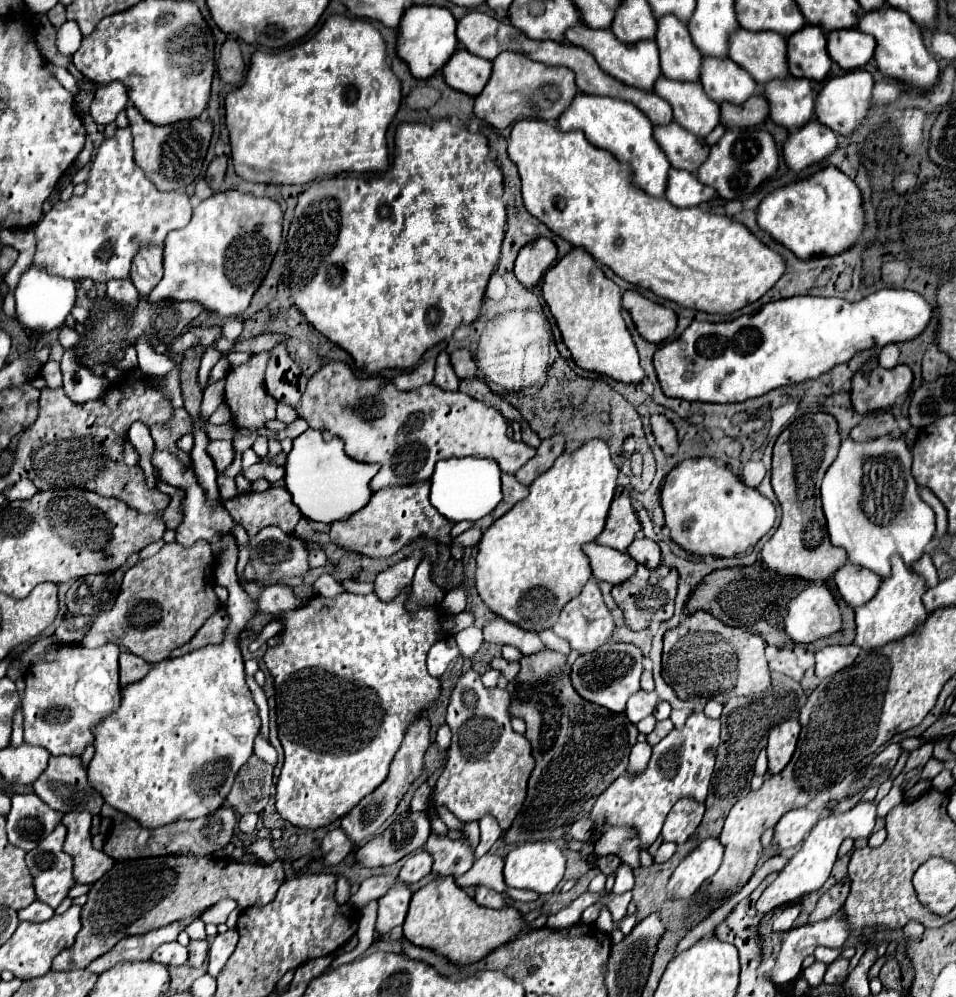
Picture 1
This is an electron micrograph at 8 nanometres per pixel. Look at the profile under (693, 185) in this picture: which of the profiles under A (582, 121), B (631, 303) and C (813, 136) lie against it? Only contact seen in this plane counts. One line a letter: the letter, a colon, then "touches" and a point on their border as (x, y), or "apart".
A: touches (667, 182)
B: apart
C: apart

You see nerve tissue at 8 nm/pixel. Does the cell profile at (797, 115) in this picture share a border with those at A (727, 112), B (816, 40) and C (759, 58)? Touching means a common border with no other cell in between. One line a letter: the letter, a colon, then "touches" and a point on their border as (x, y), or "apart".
A: touches (765, 100)
B: touches (800, 76)
C: touches (774, 79)

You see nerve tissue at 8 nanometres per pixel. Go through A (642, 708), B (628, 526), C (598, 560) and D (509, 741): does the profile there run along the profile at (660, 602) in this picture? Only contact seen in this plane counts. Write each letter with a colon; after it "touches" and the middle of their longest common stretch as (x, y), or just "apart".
A: apart
B: apart
C: touches (629, 577)
D: apart

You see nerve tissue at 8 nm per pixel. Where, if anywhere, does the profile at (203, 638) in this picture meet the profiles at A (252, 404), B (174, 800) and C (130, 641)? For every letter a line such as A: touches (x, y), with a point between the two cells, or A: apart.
A: apart
B: touches (224, 634)
C: touches (201, 626)

